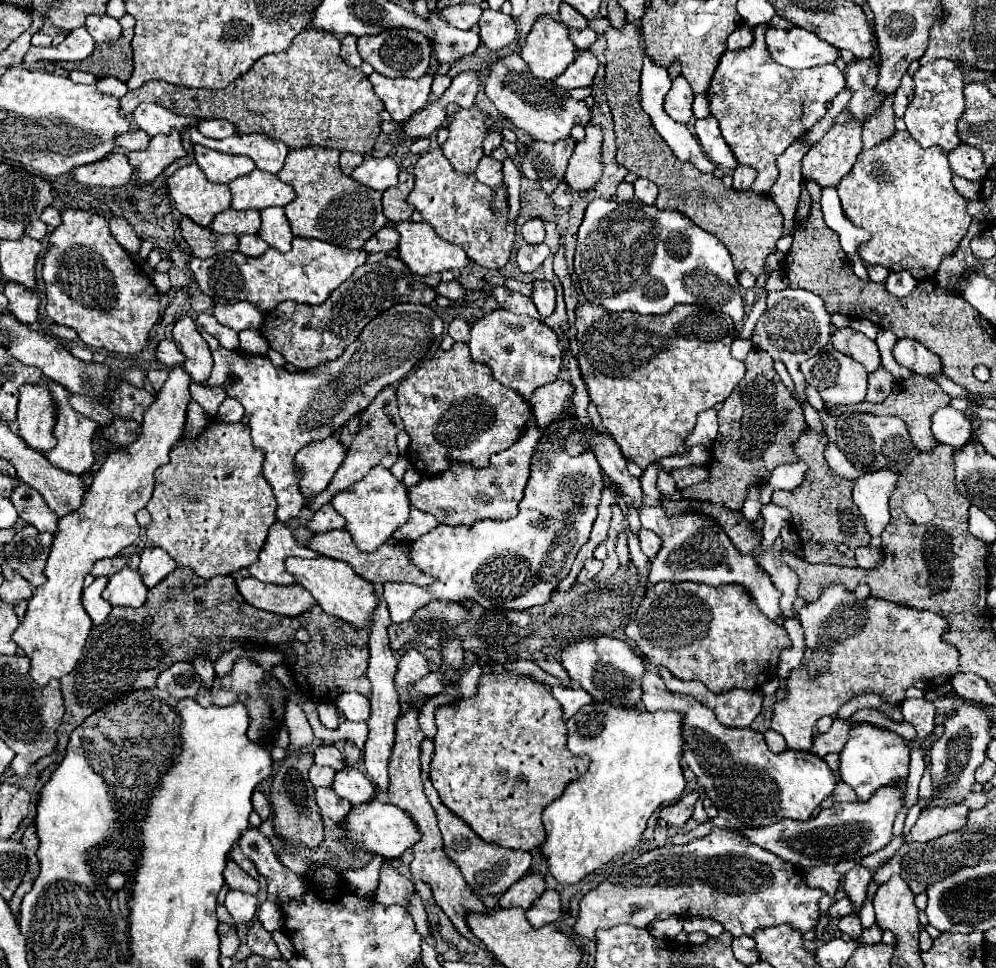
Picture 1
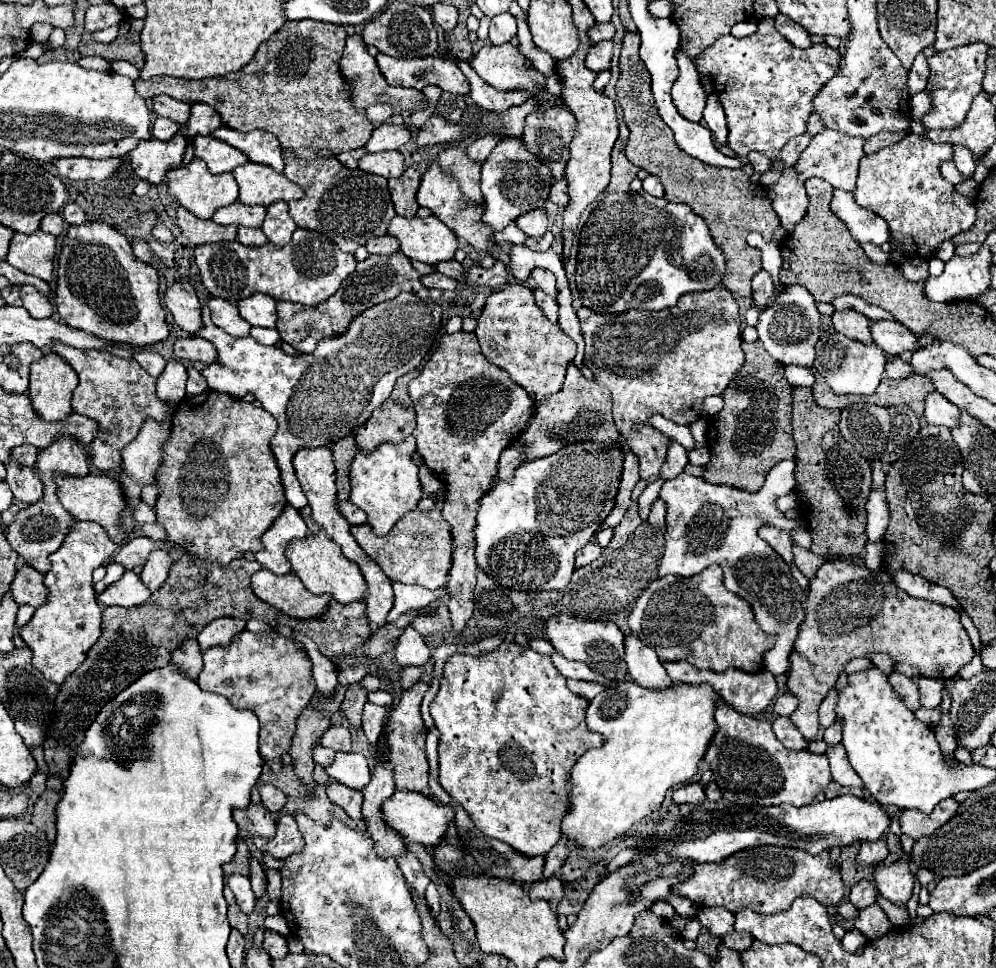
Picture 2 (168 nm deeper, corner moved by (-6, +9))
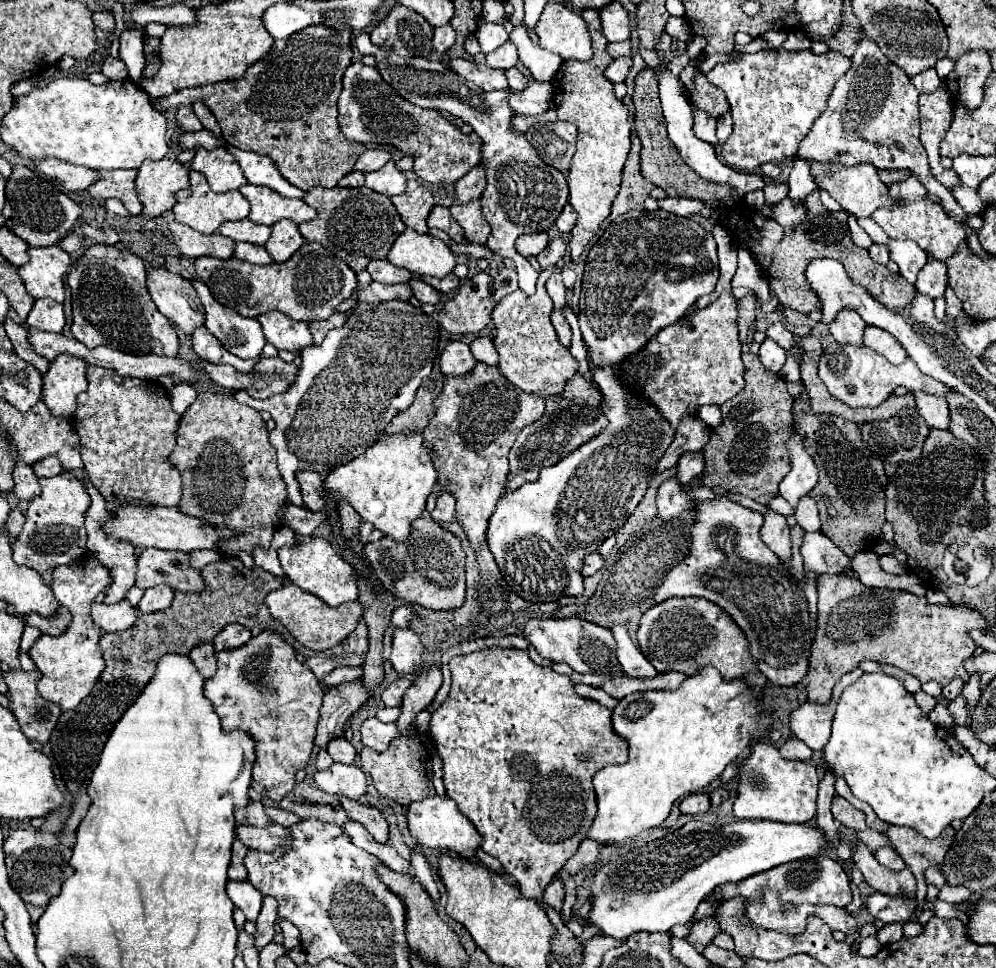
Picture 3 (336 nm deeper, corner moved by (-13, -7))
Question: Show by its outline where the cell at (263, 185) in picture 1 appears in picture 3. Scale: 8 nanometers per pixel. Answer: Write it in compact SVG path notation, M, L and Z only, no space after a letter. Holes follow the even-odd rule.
M245 184L239 188L239 192L249 200L249 204L251 204L249 218L257 224L273 226L275 222L279 222L283 218L293 220L295 224L301 224L301 222L309 222L317 216L317 212L313 208L309 208L303 200L283 198L281 194L277 194L271 188Z

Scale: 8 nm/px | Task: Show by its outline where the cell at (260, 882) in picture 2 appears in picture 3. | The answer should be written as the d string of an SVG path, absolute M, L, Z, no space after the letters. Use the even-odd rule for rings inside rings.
M265 896L261 914L257 918L257 932L255 932L255 948L261 950L273 940L273 926L277 920L277 904L271 896Z

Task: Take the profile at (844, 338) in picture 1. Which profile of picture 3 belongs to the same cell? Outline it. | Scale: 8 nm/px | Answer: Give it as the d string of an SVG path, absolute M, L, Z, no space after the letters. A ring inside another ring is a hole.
M849 308L839 310L837 318L829 324L829 332L839 344L861 344L863 328L865 328L865 322L861 320L861 316L857 316L855 310L849 310Z

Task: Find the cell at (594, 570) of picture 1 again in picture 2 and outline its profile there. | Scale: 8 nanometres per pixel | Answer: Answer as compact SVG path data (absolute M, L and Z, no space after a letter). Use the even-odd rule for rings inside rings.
M596 542L586 544L586 546L576 554L576 568L582 568L582 566L594 562L600 554L602 554L602 548L600 548Z

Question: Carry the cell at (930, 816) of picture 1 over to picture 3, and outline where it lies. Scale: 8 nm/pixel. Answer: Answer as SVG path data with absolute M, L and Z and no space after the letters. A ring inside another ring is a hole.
M887 826L883 832L893 848L897 850L897 854L905 860L905 864L911 868L913 876L917 878L917 902L919 906L917 912L909 918L916 921L919 914L924 910L925 894L927 894L927 886L925 886L925 870L929 866L939 866L943 864L943 858L953 842L953 828L947 826L937 838L929 840L923 834L915 832L913 828L907 826Z

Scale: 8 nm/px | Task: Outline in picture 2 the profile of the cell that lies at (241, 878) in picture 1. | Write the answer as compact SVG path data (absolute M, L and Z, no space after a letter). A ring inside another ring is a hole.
M238 838L238 840L236 840L236 854L234 854L232 862L224 864L224 874L226 874L226 878L228 878L230 874L242 874L242 876L250 876L248 858L250 858L248 844L246 844L242 838Z

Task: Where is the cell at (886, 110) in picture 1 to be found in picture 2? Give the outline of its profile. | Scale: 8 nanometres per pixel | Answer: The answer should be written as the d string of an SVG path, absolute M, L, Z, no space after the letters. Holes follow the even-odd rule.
M902 130L902 132L880 132L880 134L876 134L876 136L872 136L872 138L866 140L866 144L864 144L864 154L872 154L872 152L876 152L876 150L880 150L880 148L892 146L892 144L896 144L898 140L902 140L904 136L906 136L904 130Z

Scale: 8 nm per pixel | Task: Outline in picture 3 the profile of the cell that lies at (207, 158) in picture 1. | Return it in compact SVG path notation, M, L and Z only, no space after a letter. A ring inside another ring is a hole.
M197 148L191 168L201 172L215 192L227 192L247 184L247 180L243 180L243 172L239 164L235 164L233 156L225 148L223 150L219 148L215 152Z

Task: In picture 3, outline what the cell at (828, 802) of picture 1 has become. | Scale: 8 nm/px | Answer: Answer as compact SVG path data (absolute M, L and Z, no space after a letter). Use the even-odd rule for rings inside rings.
M835 796L833 798L833 818L839 820L843 826L853 828L853 830L865 830L865 814L859 812L857 808L853 808L845 798Z

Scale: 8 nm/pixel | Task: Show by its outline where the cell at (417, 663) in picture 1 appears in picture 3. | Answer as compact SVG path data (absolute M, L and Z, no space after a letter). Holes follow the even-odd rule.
M395 628L389 662L401 676L413 676L423 666L423 644L411 628Z

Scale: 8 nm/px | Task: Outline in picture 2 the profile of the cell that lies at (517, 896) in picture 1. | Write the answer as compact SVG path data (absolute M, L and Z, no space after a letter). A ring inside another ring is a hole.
M560 840L548 854L546 854L546 864L544 864L544 876L542 878L550 878L554 874L558 874L558 870L562 868L566 856L568 856L568 842Z

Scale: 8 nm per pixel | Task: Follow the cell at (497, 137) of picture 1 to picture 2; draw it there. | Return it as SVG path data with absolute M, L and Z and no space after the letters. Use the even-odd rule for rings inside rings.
M486 134L486 136L480 136L480 138L476 138L474 142L470 142L468 144L468 156L472 158L472 160L476 160L476 162L484 162L486 158L488 158L488 154L492 152L492 148L500 142L502 138L500 136L496 136L496 134Z

